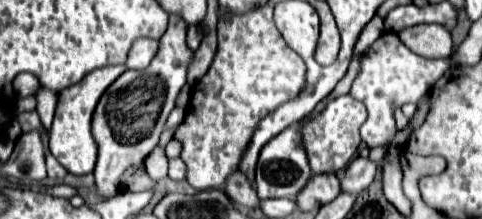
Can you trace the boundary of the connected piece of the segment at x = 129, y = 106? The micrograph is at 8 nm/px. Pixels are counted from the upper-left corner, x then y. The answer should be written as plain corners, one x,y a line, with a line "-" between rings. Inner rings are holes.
171,16
169,28
159,38
157,54
145,70
123,72
99,98
93,112
93,138
99,146
99,158
95,164
95,184
101,196
111,198
119,190
121,174
143,160
159,142
169,112
175,108
175,98
185,84
187,66
191,62
191,50
185,44
187,26

